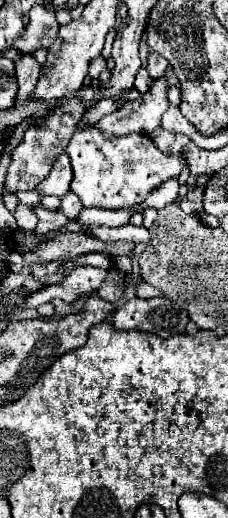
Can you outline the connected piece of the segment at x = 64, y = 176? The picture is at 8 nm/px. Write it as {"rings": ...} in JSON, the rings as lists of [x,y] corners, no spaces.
{"rings":[[[62,152],[60,158],[54,162],[48,178],[44,178],[44,182],[40,182],[40,186],[36,190],[40,194],[52,194],[52,196],[62,198],[70,190],[70,182],[72,182],[70,158],[68,158],[66,152]]]}

